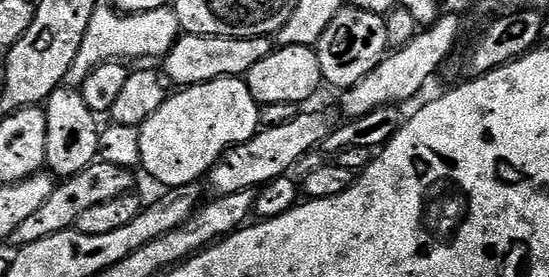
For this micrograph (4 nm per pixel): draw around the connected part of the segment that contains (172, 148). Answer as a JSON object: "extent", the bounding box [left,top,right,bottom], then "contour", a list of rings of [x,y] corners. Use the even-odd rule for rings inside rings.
{"extent":[139,77,261,190],"contour":[[[223,77],[207,81],[201,85],[190,85],[173,92],[167,101],[158,107],[154,115],[145,125],[139,126],[142,155],[140,165],[160,185],[168,185],[169,190],[181,189],[183,185],[191,185],[207,178],[217,161],[234,148],[235,145],[245,145],[261,128],[261,106],[256,104],[247,80],[239,77]]]}

